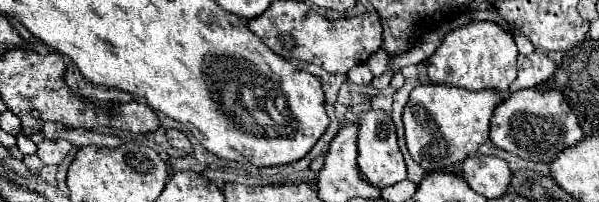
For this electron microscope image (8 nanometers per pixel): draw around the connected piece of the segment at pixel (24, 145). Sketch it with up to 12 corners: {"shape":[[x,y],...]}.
{"shape":[[17,135],[17,147],[23,155],[37,153],[37,145],[27,135]]}

